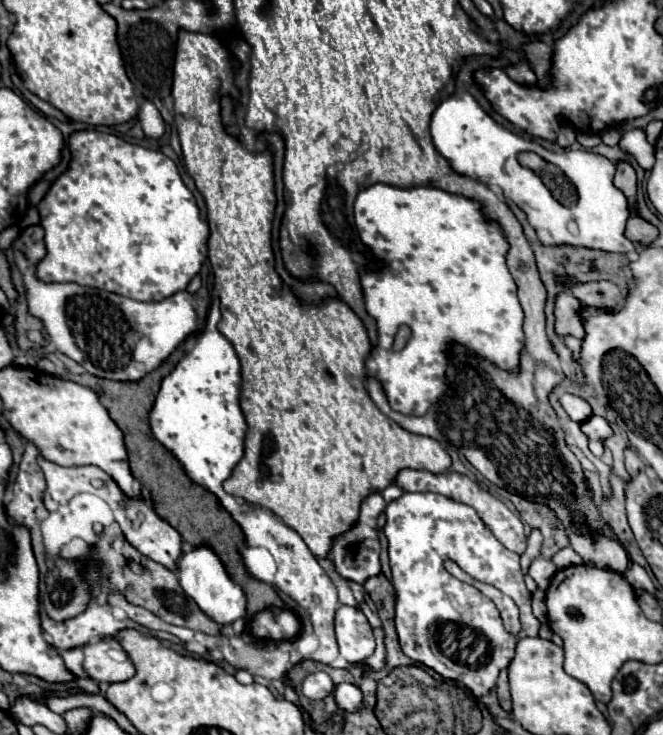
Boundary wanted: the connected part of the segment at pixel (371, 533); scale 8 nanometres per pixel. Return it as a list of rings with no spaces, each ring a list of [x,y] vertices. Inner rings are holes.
[[[370,494],[370,496],[362,502],[362,510],[360,510],[360,520],[358,520],[358,524],[356,524],[352,530],[348,530],[346,534],[342,534],[340,538],[336,538],[334,548],[332,548],[332,558],[334,558],[334,566],[336,566],[338,574],[342,574],[346,580],[354,580],[354,582],[358,582],[358,584],[364,584],[366,578],[381,573],[379,560],[381,546],[376,518],[378,518],[378,514],[384,510],[384,506],[386,506],[384,498],[380,498],[378,494]]]

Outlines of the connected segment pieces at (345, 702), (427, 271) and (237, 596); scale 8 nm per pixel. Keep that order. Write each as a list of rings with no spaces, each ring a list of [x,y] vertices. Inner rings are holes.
[[[338,684],[334,696],[336,696],[338,706],[348,712],[354,712],[354,708],[358,708],[358,704],[362,704],[362,692],[352,684]]]
[[[372,184],[358,194],[354,218],[362,242],[372,248],[374,256],[382,258],[388,268],[382,272],[364,272],[362,288],[366,310],[378,322],[378,346],[370,352],[366,370],[382,382],[394,410],[420,416],[446,392],[446,348],[450,342],[464,344],[468,350],[486,360],[494,360],[498,368],[506,368],[508,372],[518,368],[518,352],[524,340],[524,312],[516,296],[514,278],[506,268],[506,240],[502,240],[502,232],[498,232],[494,224],[482,220],[482,212],[478,212],[474,200],[430,186],[394,188]],[[400,324],[412,328],[412,338],[402,352],[394,352],[392,342]]]
[[[194,548],[190,554],[182,556],[178,562],[178,580],[182,590],[198,604],[198,608],[216,624],[232,624],[238,618],[246,616],[246,596],[230,576],[226,576],[226,570],[222,568],[222,562],[210,548]]]

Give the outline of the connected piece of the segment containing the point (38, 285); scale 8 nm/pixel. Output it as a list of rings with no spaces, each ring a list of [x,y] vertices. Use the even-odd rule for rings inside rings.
[[[40,224],[24,228],[18,238],[12,242],[12,252],[14,252],[14,264],[20,270],[20,276],[24,280],[26,288],[26,302],[28,302],[28,312],[42,320],[46,340],[48,344],[72,358],[74,362],[82,364],[88,374],[98,376],[98,378],[108,378],[108,380],[122,380],[122,382],[134,382],[158,368],[178,344],[186,340],[186,336],[194,334],[198,330],[196,322],[196,312],[192,306],[192,294],[188,292],[178,292],[166,300],[160,302],[138,302],[126,296],[118,296],[112,292],[104,290],[94,290],[94,288],[84,288],[78,284],[46,284],[40,282],[34,274],[36,262],[42,258],[42,244],[44,244],[44,230]]]

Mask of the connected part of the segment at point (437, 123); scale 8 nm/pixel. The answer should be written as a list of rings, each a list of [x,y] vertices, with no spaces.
[[[456,92],[446,98],[432,114],[430,130],[436,150],[450,162],[450,166],[458,174],[478,180],[486,186],[500,186],[504,198],[514,202],[526,214],[528,224],[534,228],[536,238],[544,246],[576,246],[616,254],[636,252],[636,246],[624,236],[624,226],[630,216],[628,198],[612,184],[614,162],[610,162],[608,158],[586,150],[568,150],[568,156],[550,152],[542,144],[526,140],[520,134],[514,134],[500,126],[488,112],[484,112],[484,108],[480,108],[480,104],[468,92]]]

